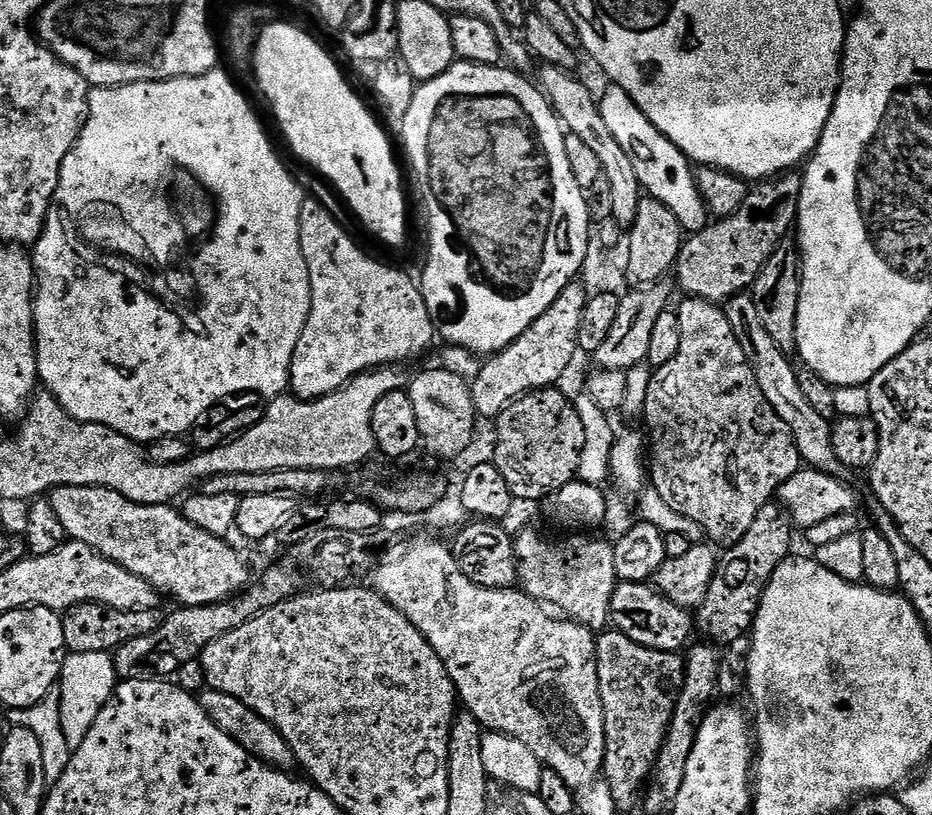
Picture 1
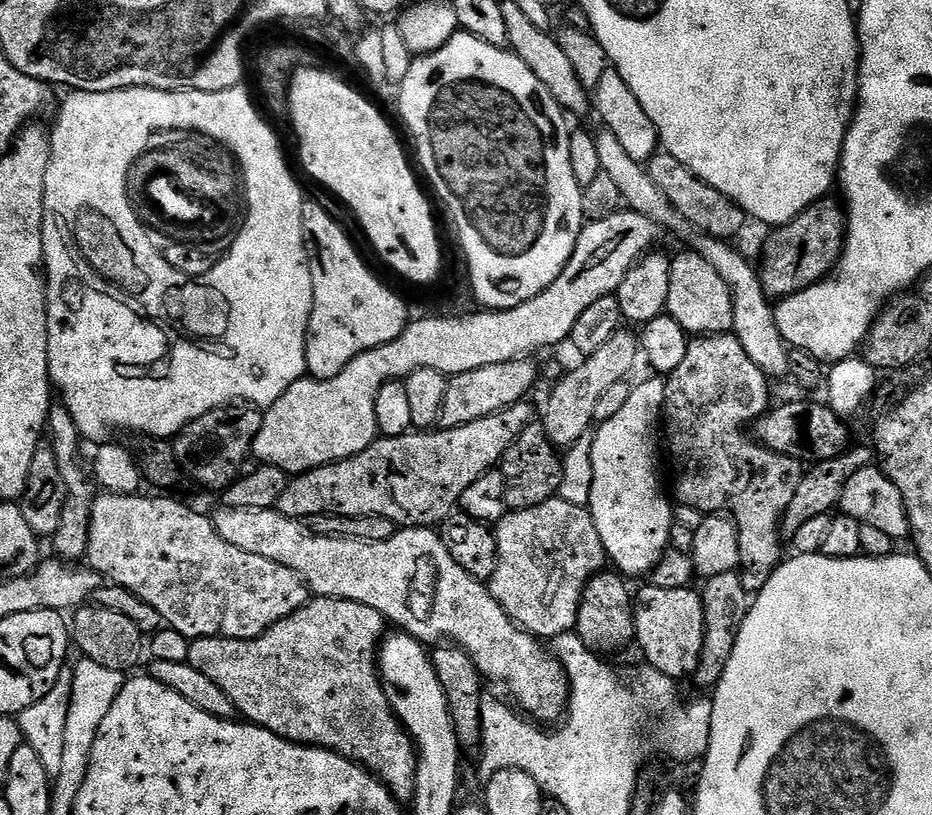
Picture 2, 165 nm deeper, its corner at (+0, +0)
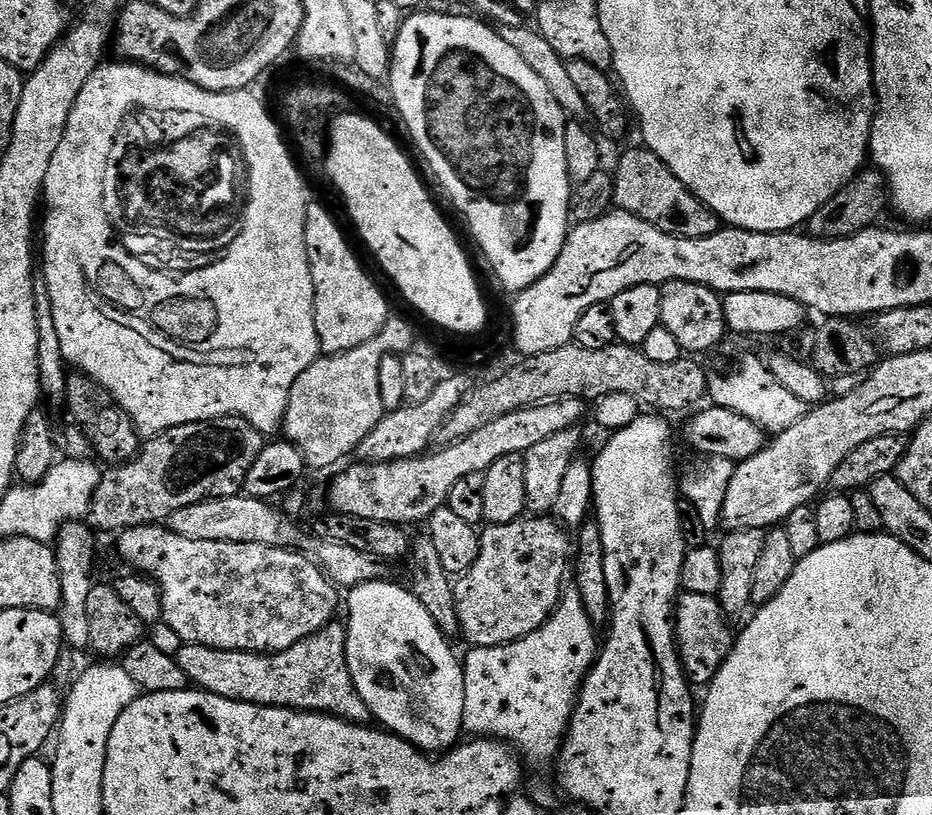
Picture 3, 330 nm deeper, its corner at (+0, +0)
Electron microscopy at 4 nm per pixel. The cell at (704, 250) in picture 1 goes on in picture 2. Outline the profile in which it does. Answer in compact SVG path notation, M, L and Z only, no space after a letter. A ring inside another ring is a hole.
M684 250L681 256L673 255L671 261L667 315L672 316L674 322L678 322L678 326L682 326L682 330L686 330L693 337L731 333L734 322L732 295L726 282L722 282L722 278L714 270L714 266L710 266L706 258L691 250Z

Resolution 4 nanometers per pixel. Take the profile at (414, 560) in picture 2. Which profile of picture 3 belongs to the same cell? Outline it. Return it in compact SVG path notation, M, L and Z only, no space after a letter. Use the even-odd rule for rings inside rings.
M247 494L230 498L210 498L194 506L182 506L182 510L174 510L166 521L166 527L174 534L182 534L182 538L210 542L242 542L243 544L261 544L271 548L299 550L311 556L328 579L344 590L351 590L360 584L381 579L381 565L373 557L354 550L354 546L346 546L342 542L333 540L320 540L305 529L304 533L292 521L295 519L289 513L274 507L276 506L269 501L259 500Z

